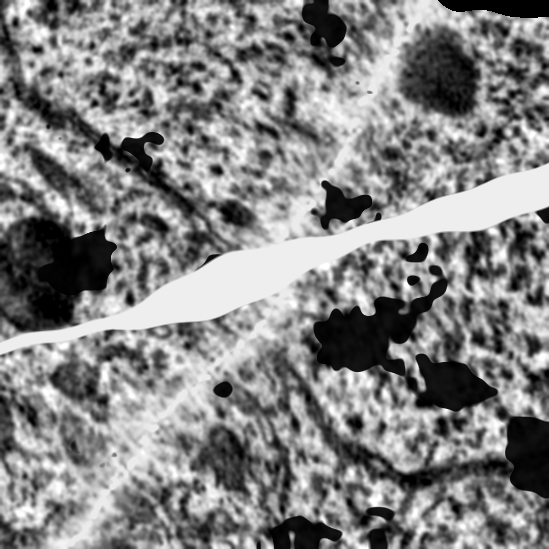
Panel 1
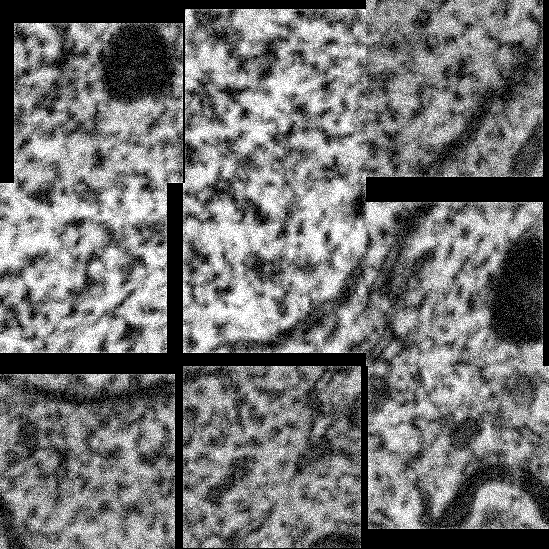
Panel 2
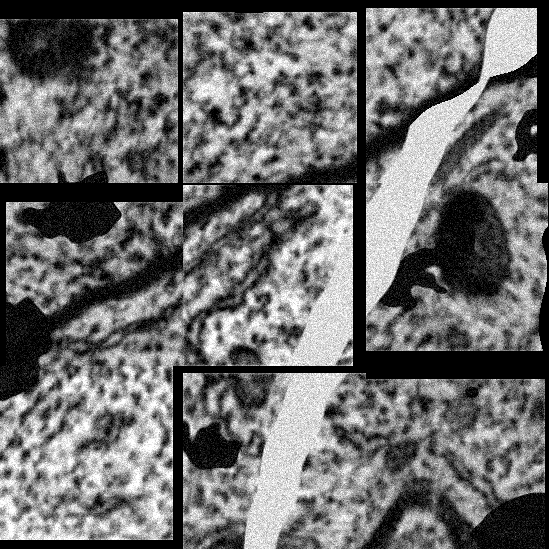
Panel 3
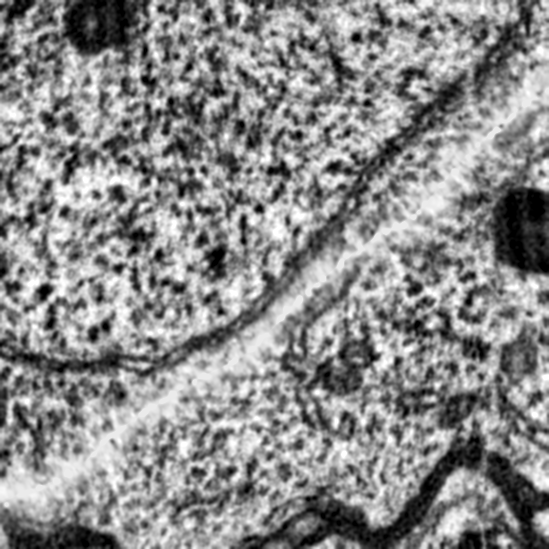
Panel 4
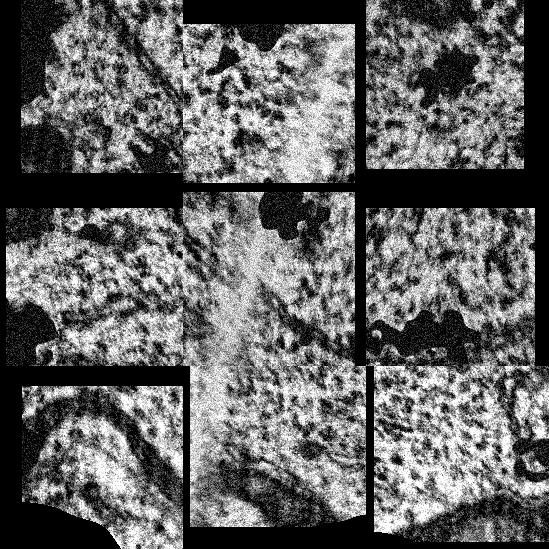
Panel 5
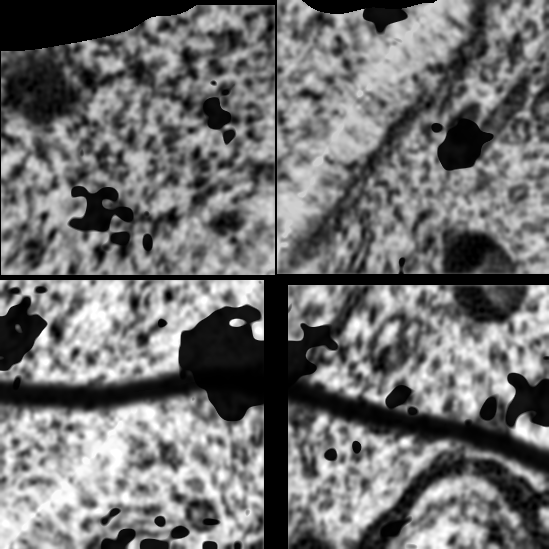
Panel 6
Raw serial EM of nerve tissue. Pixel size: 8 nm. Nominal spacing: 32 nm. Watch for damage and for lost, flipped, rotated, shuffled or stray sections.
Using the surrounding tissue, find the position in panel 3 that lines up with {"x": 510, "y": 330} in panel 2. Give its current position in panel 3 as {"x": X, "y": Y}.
{"x": 461, "y": 284}

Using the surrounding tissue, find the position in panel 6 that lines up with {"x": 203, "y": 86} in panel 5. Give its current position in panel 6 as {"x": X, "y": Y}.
{"x": 284, "y": 154}

